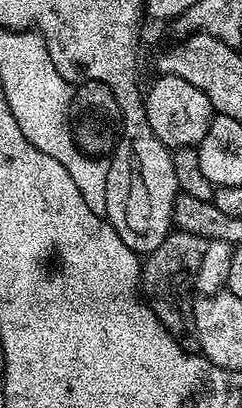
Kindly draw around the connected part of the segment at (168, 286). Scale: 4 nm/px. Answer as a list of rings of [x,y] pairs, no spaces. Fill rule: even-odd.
[[[174,229],[155,251],[145,256],[142,263],[140,287],[146,302],[150,304],[159,321],[168,329],[168,333],[172,333],[174,339],[192,352],[199,350],[198,330],[194,316],[195,283],[200,273],[206,244],[207,240],[196,237],[196,233]]]

